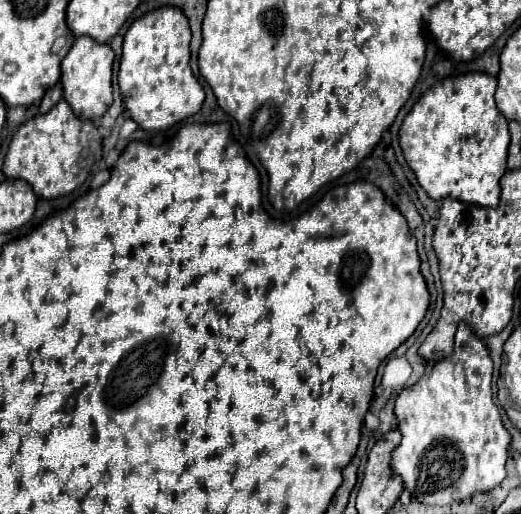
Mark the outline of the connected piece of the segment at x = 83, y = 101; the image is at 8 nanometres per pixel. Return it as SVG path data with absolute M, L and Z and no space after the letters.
M89 36L75 38L75 44L67 52L61 62L61 84L63 98L69 102L77 118L95 120L105 114L105 110L113 104L111 98L111 68L113 68L113 50L107 44L99 44Z

